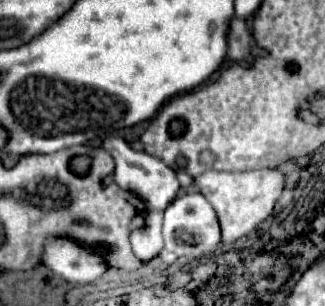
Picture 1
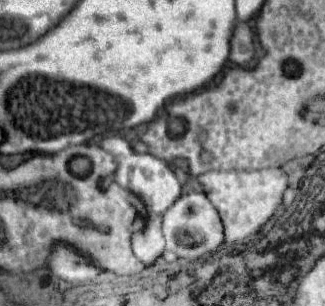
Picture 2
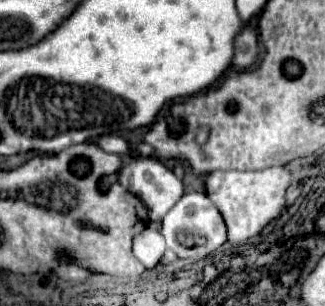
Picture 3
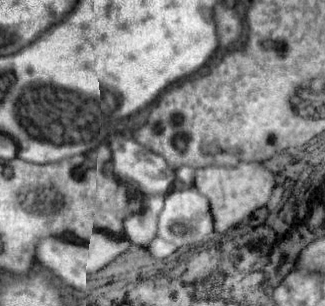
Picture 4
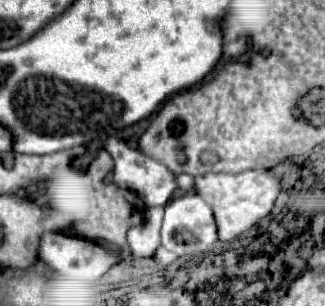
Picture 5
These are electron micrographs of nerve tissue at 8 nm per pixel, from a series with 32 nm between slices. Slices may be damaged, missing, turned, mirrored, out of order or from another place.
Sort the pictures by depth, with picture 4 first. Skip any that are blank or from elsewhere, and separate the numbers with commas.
4, 5, 1, 2, 3

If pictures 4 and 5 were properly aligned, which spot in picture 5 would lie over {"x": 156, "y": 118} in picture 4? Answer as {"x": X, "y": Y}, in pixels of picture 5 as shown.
{"x": 156, "y": 126}

